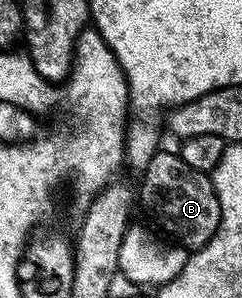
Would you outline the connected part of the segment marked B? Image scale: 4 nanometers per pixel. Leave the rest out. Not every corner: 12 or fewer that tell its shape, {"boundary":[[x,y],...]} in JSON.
{"boundary":[[159,151],[140,205],[167,238],[202,249],[220,227],[211,174]]}

